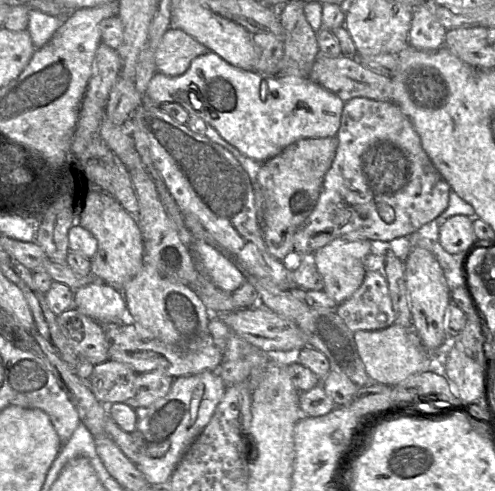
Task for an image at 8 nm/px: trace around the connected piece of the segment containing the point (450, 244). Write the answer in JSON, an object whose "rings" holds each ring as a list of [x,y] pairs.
{"rings":[[[464,215],[448,218],[438,232],[438,243],[450,254],[462,254],[464,250],[476,244],[477,237],[473,230],[473,221]]]}

